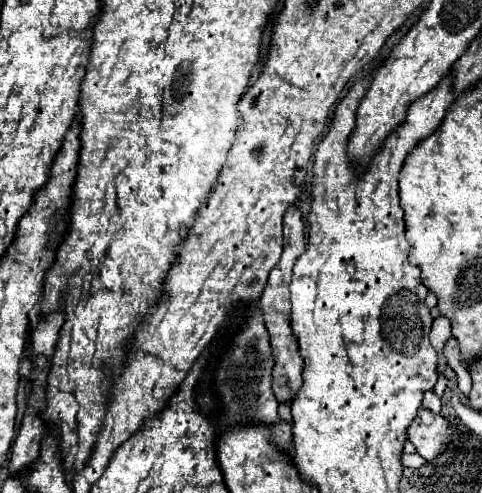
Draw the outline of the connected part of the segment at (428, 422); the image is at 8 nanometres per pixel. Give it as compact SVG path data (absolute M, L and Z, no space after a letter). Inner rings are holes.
M422 405L416 419L408 425L408 439L426 461L436 459L452 437L456 437L456 429L442 415L436 415Z

